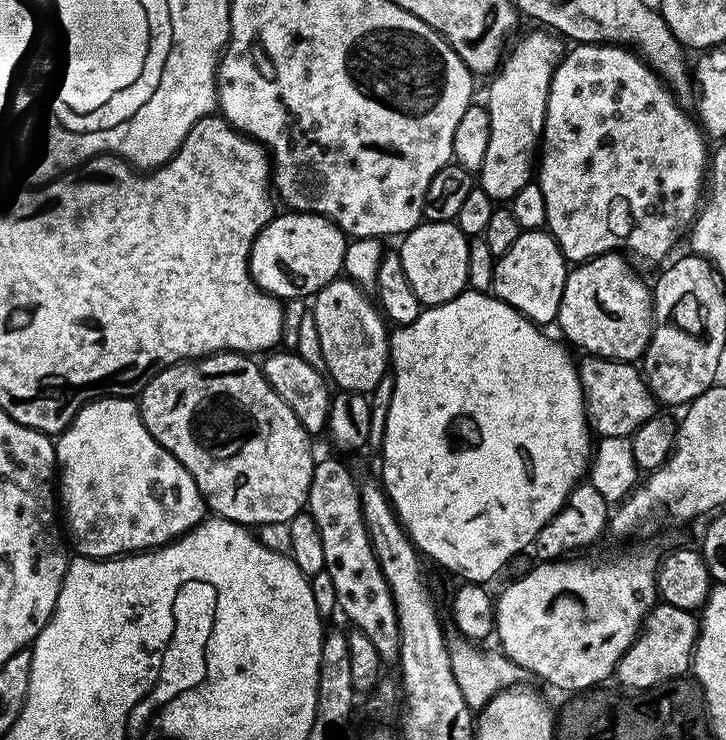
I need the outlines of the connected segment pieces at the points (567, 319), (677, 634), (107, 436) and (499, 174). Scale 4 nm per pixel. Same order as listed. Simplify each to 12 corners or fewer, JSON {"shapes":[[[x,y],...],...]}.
{"shapes":[[[620,252],[569,271],[555,323],[573,349],[636,362],[653,289]],[[653,604],[615,679],[643,690],[683,677],[696,612]],[[92,400],[55,441],[76,552],[115,558],[206,516],[137,401]],[[536,28],[509,49],[487,103],[479,187],[533,183],[549,82],[566,50]]]}

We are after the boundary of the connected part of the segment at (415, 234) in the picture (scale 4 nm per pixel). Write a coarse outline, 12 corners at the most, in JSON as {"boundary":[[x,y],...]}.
{"boundary":[[421,222],[399,241],[421,305],[465,291],[469,237]]}

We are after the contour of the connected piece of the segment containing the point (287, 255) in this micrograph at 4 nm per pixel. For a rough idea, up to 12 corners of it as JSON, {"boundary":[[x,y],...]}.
{"boundary":[[313,212],[273,215],[252,280],[284,302],[343,273],[349,237]]}

